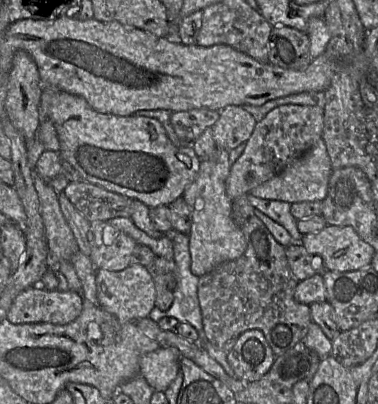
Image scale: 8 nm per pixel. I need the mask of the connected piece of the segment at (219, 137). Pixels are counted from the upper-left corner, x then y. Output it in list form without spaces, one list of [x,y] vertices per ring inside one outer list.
[[[229,105],[219,112],[219,118],[212,127],[213,138],[218,148],[230,151],[245,144],[253,133],[256,121],[242,106]]]

